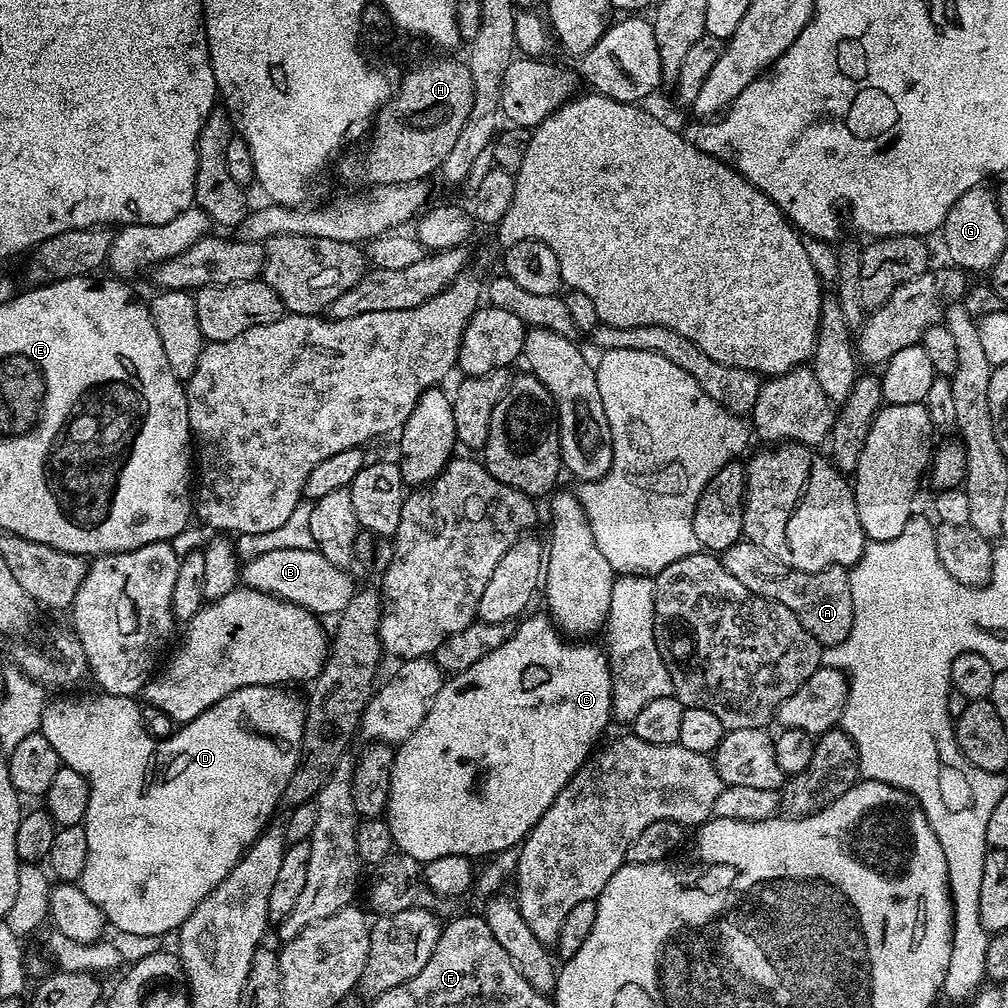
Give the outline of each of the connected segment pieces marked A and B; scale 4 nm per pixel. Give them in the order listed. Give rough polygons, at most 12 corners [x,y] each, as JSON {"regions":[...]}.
{"regions":[[[741,538],[718,559],[824,648],[854,622],[849,569],[792,569]],[[315,548],[266,550],[247,587],[335,617],[356,593]]]}

